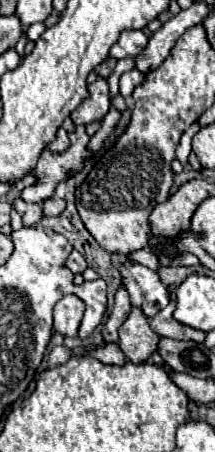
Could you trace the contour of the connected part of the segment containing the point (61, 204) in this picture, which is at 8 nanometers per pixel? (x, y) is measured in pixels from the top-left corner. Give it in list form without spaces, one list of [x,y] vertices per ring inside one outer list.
[[[47,199],[45,203],[43,203],[43,215],[47,215],[47,217],[55,217],[55,215],[59,215],[61,211],[65,209],[65,201],[63,199]]]

